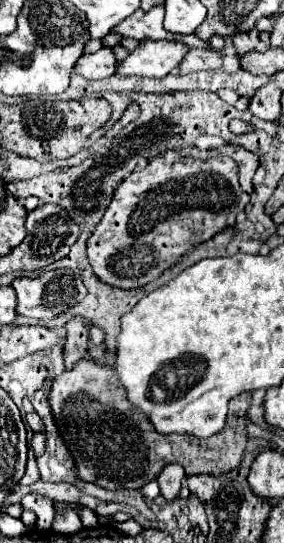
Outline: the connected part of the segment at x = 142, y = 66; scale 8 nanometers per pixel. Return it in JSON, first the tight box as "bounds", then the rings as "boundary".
{"bounds":[117,41,187,77],"boundary":[[[139,41],[139,47],[119,63],[117,75],[165,77],[179,67],[187,49],[179,41]]]}

